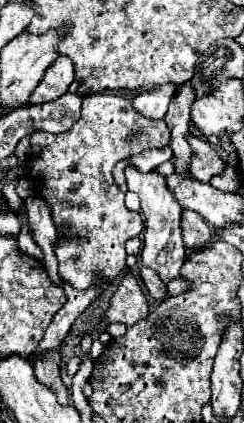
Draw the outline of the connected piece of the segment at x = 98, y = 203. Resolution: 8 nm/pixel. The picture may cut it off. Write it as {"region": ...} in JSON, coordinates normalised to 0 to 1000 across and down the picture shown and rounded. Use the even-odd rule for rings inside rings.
{"region":[[[373,222],[340,232],[332,251],[332,279],[307,288],[307,298],[258,317],[201,317],[201,312],[143,312],[127,317],[127,369],[119,369],[119,426],[143,430],[152,449],[209,487],[217,525],[234,530],[234,544],[250,563],[225,572],[225,605],[242,615],[242,652],[275,657],[291,671],[324,676],[373,676],[389,667],[389,638],[422,629],[439,648],[455,648],[455,662],[471,662],[512,638],[512,572],[545,558],[570,558],[594,534],[570,501],[537,501],[512,492],[504,468],[512,459],[488,454],[480,435],[463,430],[463,392],[488,378],[512,378],[545,364],[570,364],[586,355],[619,350],[668,350],[684,345],[684,326],[701,326],[684,298],[668,284],[611,284],[594,274],[570,274],[570,265],[545,260],[537,236],[496,227],[447,227],[447,222]],[[520,312],[578,312],[570,326],[512,326]]]}

